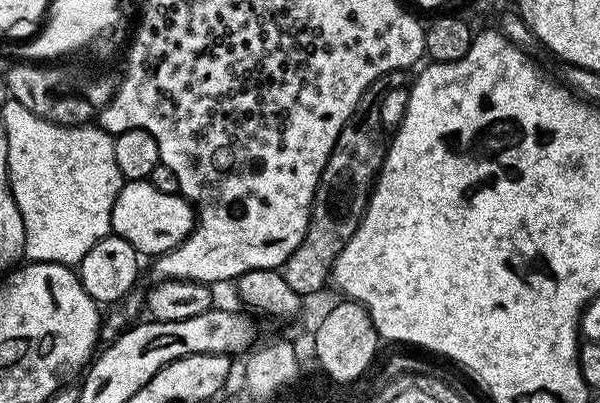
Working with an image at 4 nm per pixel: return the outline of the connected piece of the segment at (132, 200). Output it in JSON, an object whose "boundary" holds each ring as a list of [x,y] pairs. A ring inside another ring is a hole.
{"boundary":[[[151,180],[130,181],[120,188],[112,212],[112,233],[126,239],[141,255],[170,253],[186,240],[196,227],[198,214],[192,202],[180,193],[158,191]]]}

